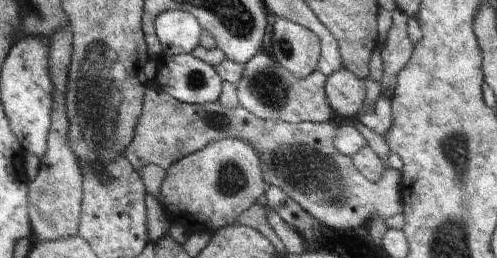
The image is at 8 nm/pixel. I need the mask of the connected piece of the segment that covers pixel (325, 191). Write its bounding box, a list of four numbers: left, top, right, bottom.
[123,84,403,229]

